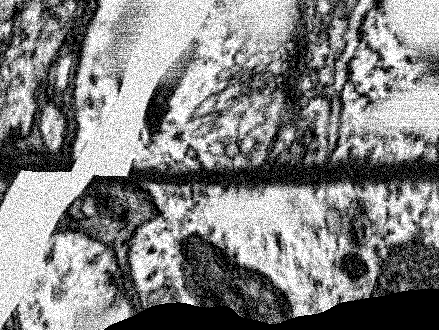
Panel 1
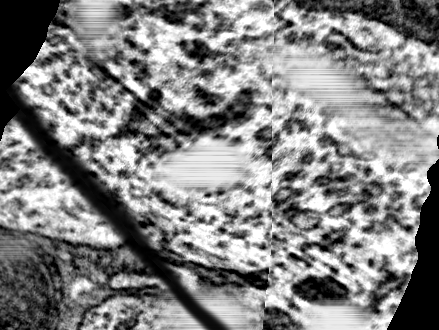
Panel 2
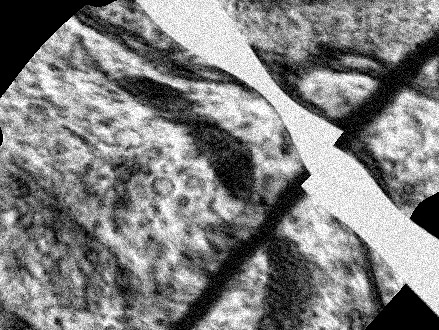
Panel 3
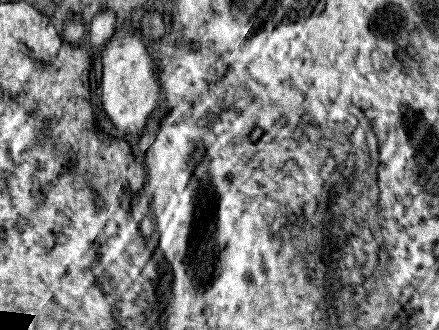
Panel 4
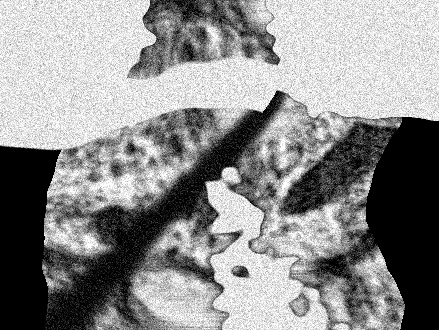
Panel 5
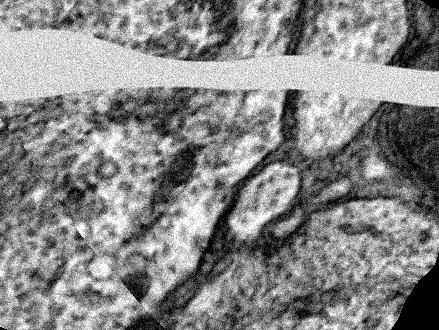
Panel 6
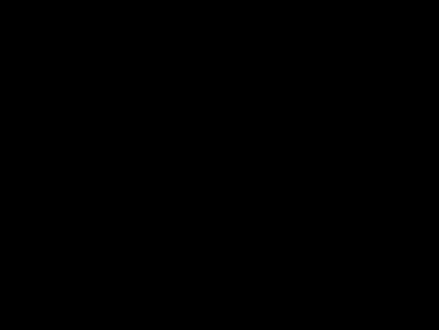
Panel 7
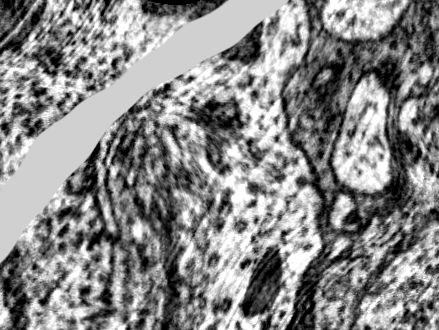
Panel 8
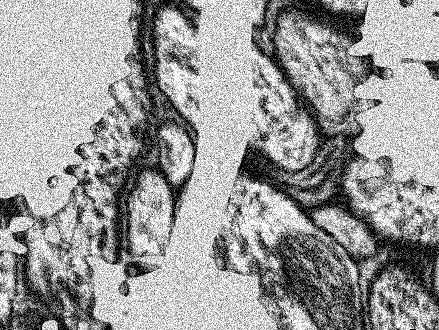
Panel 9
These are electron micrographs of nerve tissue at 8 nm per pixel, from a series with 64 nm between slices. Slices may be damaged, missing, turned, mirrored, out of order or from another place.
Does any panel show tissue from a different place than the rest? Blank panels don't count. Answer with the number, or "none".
9

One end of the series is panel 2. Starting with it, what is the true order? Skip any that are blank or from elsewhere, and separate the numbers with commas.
2, 6, 3, 5, 4, 1, 8

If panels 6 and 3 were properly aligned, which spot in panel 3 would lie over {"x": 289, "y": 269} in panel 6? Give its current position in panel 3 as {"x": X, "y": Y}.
{"x": 338, "y": 23}

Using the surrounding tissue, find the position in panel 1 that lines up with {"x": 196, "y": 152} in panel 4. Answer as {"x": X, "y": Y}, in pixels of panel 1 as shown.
{"x": 157, "y": 160}

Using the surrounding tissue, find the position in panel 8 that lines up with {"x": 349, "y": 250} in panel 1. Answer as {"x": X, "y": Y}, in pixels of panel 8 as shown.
{"x": 58, "y": 45}

